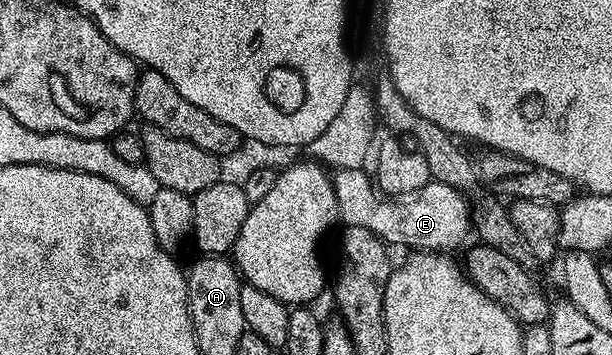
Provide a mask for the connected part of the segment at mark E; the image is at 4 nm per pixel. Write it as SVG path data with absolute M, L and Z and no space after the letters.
M364 168L360 169L338 169L332 174L333 190L337 200L337 212L340 220L346 226L367 227L375 235L379 235L386 246L406 245L409 251L453 251L456 245L465 241L465 236L471 233L471 205L465 202L466 194L447 183L431 179L422 189L416 193L406 196L404 199L394 199L383 195L377 188L374 178L369 177Z

